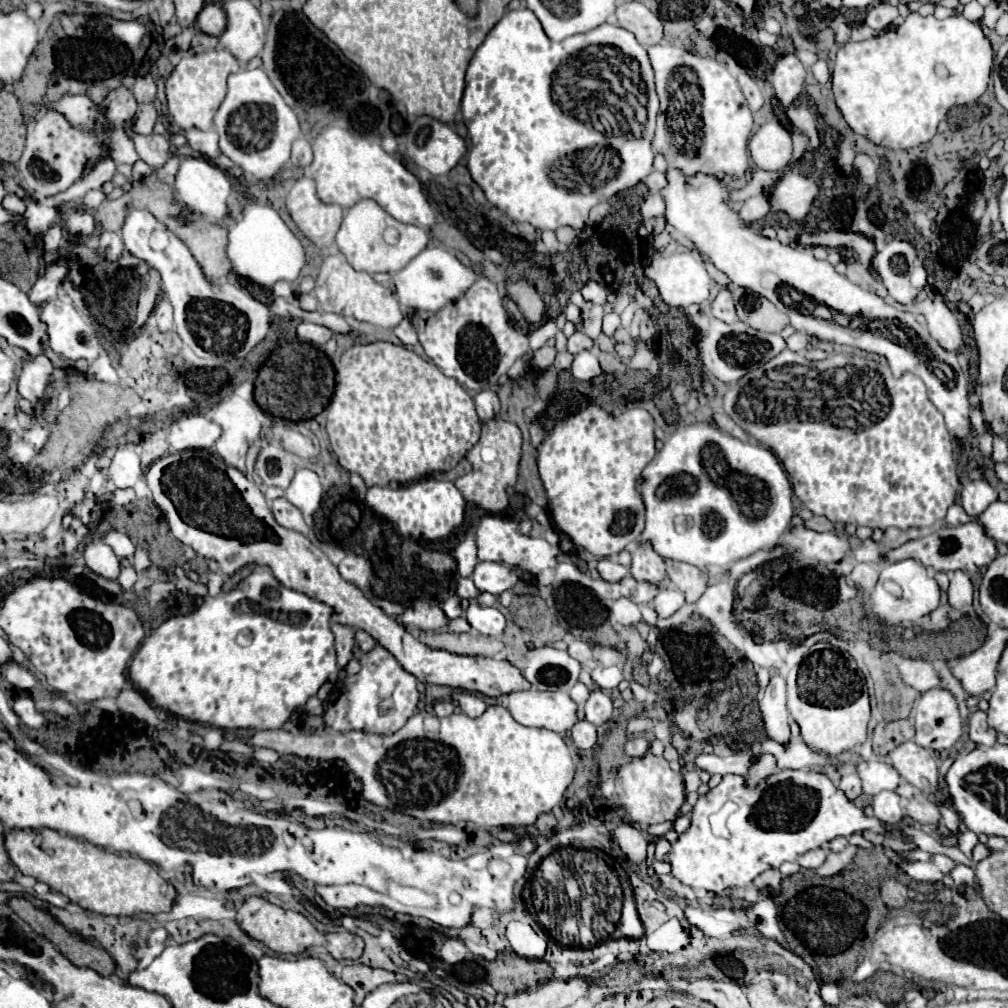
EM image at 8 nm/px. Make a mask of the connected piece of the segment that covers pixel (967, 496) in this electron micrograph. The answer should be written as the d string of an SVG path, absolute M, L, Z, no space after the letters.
M966 481L960 491L964 511L974 519L978 517L990 503L998 499L996 489L988 481Z

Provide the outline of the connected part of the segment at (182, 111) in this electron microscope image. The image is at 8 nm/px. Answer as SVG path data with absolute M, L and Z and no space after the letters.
M226 49L218 51L206 51L196 55L184 55L180 63L176 65L174 73L166 79L166 99L168 99L168 113L172 121L188 131L188 129L200 129L208 131L212 129L214 115L226 95L226 79L230 73L236 73L240 69L236 57L228 53Z

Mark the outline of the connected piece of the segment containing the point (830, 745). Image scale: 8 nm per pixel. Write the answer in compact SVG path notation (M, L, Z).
M788 679L788 709L800 725L802 739L818 751L838 755L866 741L866 727L870 719L868 691L860 691L852 703L808 703L808 699L800 695L800 683L796 683L796 679Z

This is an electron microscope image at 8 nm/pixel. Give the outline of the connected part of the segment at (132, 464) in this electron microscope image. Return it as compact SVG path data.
M124 447L112 455L112 463L108 467L108 477L118 489L128 489L134 487L142 479L142 467L140 459L132 459Z

